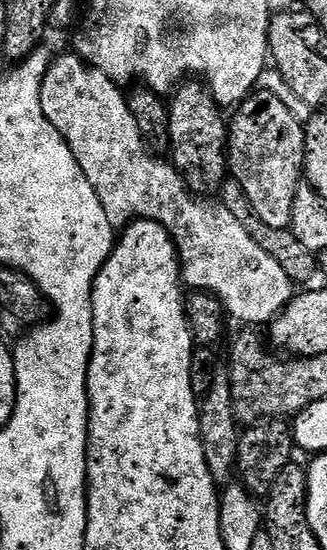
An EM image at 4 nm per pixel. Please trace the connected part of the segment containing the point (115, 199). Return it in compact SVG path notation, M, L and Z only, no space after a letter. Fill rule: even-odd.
M76 53L69 54L59 58L57 56L51 62L41 85L41 104L45 117L64 137L81 171L96 190L104 213L107 214L108 223L115 229L121 229L135 219L156 221L168 229L177 245L182 282L189 290L207 291L216 296L227 314L233 320L235 318L242 322L242 325L261 327L262 324L265 326L272 323L294 296L293 281L281 265L252 240L221 201L198 198L171 162L151 153L137 128L136 119L132 116L129 100L119 84L94 67L88 66Z

